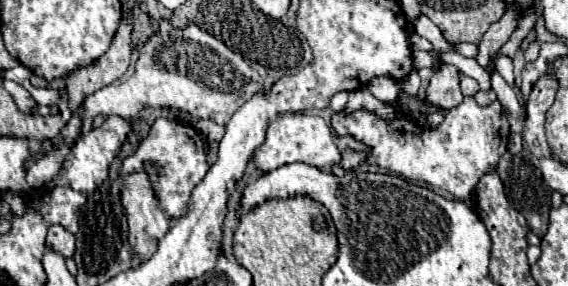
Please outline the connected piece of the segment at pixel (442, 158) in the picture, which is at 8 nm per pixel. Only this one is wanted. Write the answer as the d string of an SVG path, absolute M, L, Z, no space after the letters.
M465 97L459 107L451 109L437 129L421 129L405 117L385 121L367 111L355 111L349 117L335 113L331 125L337 135L353 135L369 145L375 163L389 173L429 183L449 191L455 199L465 199L487 171L497 169L509 141L509 121L501 103L493 101L489 107L479 107L473 97Z

